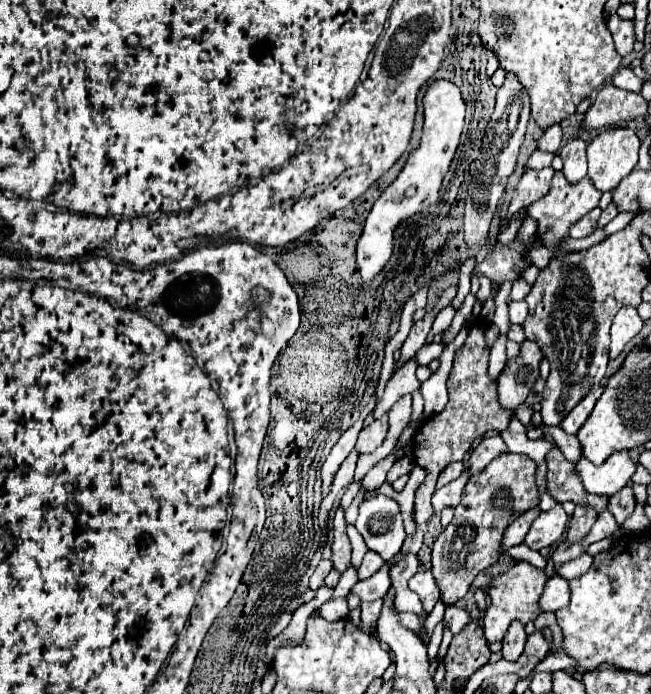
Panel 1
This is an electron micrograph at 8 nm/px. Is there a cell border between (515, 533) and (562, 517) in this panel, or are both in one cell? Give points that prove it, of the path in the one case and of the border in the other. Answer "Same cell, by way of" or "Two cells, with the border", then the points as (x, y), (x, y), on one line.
Two cells, with the border (524, 543), (526, 534), (528, 533), (528, 530), (530, 529), (532, 522), (534, 522), (534, 520), (543, 511)

